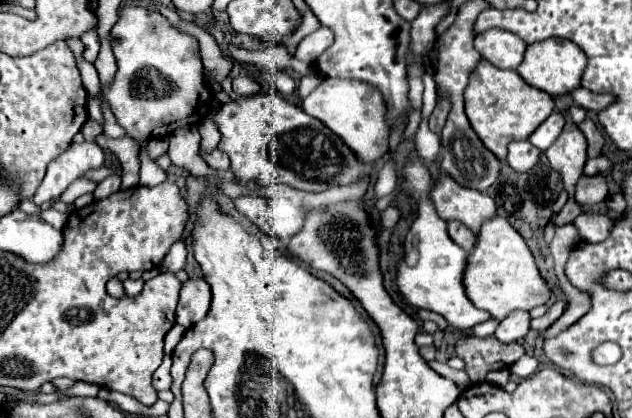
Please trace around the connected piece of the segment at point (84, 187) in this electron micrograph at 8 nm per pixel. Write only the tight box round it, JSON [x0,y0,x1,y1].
[40,178,97,209]

